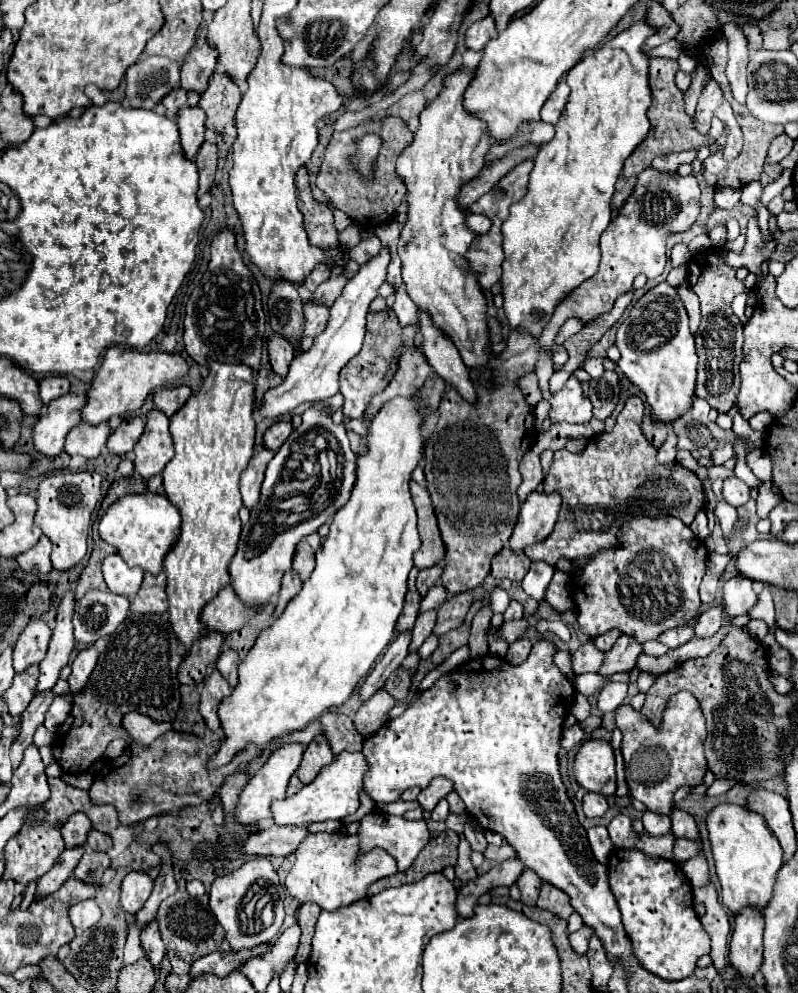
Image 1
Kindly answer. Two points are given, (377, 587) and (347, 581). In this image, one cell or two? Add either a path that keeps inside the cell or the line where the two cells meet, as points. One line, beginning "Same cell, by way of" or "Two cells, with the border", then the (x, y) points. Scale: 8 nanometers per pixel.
Same cell, by way of (369, 574)

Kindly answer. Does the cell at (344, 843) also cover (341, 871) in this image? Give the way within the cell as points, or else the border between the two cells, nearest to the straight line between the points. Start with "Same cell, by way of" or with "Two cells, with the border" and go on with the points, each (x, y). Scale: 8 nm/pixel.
Same cell, by way of (340, 870)

